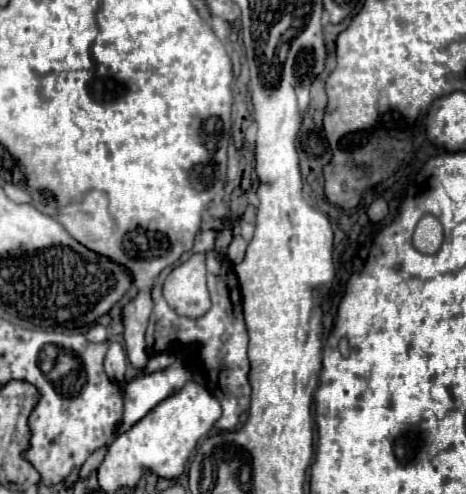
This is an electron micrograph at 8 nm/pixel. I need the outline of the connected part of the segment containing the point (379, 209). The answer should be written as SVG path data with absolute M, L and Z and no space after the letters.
M376 198L376 200L370 204L370 208L368 208L368 216L370 216L372 222L380 222L386 214L388 214L388 204L386 204L384 198Z

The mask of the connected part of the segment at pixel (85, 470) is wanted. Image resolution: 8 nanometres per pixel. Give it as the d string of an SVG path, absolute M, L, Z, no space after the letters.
M108 444L106 446L102 446L102 448L98 448L98 452L94 452L84 464L82 464L82 470L80 470L80 478L86 478L92 470L96 470L98 466L100 466L100 462L104 460L104 456L106 456L106 452L108 452Z

